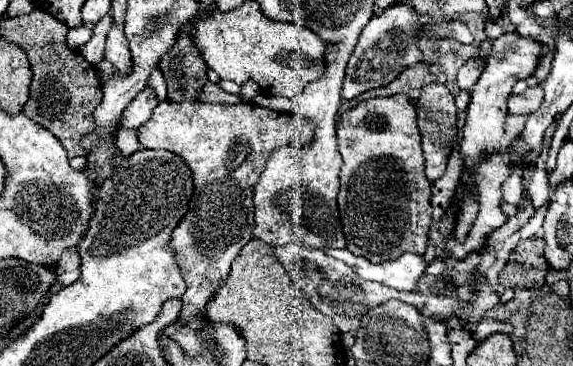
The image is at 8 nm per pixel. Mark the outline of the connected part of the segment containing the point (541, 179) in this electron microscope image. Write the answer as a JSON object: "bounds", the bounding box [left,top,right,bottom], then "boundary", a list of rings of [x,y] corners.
{"bounds":[529,130,553,210],"boundary":[[[547,130],[545,132],[545,140],[543,140],[543,150],[541,154],[537,156],[537,172],[529,184],[529,196],[533,200],[533,210],[539,210],[541,206],[547,206],[549,204],[549,198],[551,198],[551,190],[549,190],[549,184],[547,184],[547,152],[551,148],[551,136],[553,136],[553,130]]]}

